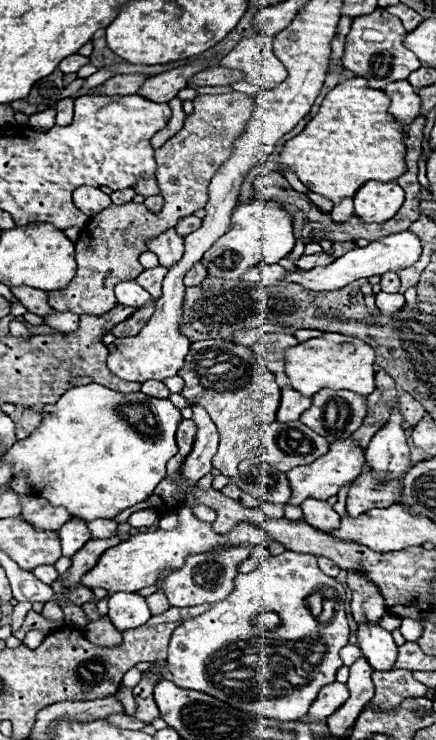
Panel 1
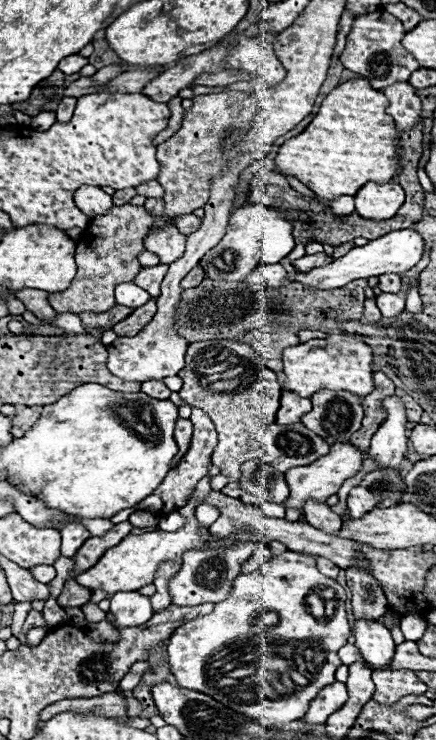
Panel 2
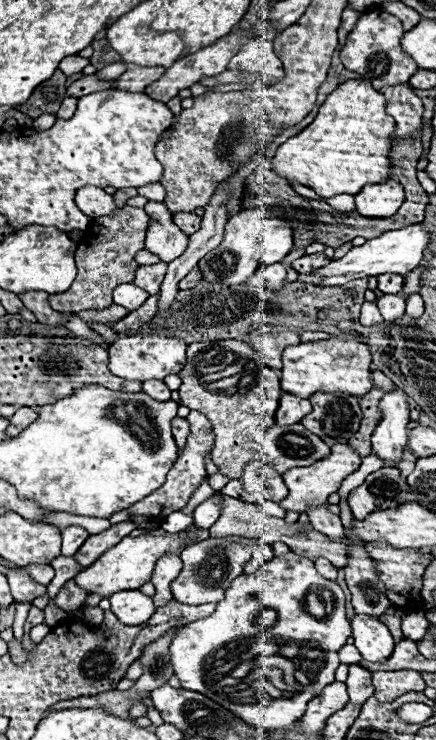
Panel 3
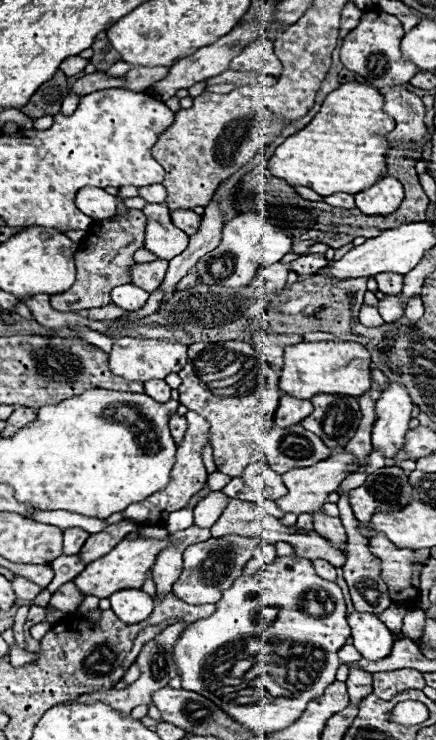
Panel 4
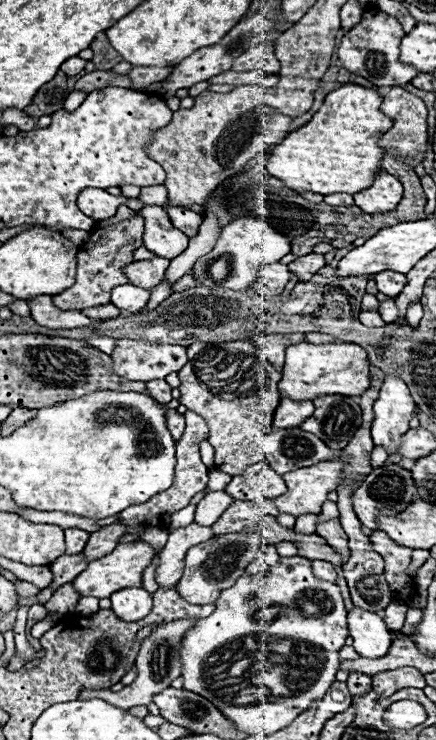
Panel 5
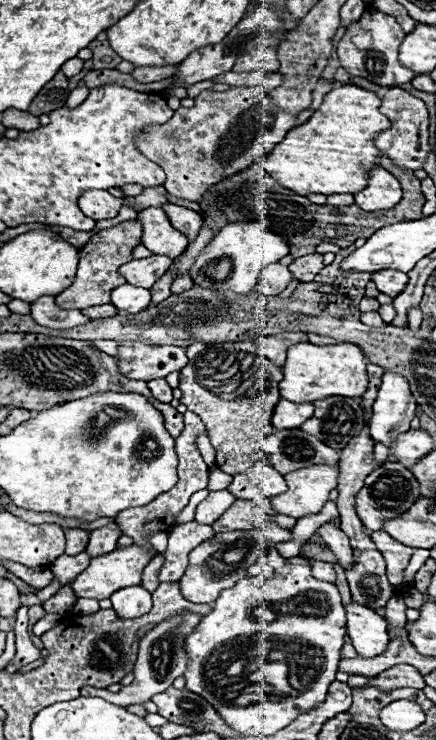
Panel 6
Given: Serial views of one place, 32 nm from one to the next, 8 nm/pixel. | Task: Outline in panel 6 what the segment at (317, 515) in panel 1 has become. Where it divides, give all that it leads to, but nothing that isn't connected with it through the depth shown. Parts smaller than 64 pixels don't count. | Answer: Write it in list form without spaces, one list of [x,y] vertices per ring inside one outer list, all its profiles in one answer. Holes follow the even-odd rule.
[[[330,522],[328,524],[324,524],[324,526],[320,526],[318,528],[318,532],[320,532],[320,536],[324,538],[324,542],[326,542],[326,546],[334,552],[334,556],[338,558],[338,564],[346,570],[346,568],[350,568],[350,564],[352,564],[352,548],[350,548],[350,542],[348,542],[348,536],[340,530],[340,528],[334,528]]]

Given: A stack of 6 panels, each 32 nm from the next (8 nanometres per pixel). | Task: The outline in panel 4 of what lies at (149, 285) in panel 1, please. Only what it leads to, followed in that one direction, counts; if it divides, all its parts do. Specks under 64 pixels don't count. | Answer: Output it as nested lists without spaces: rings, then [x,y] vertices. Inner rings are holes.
[[[158,258],[154,262],[144,262],[144,264],[134,264],[130,268],[130,278],[132,278],[132,284],[138,284],[140,288],[144,288],[146,292],[154,292],[162,280],[164,280],[164,274],[166,274],[166,260]]]

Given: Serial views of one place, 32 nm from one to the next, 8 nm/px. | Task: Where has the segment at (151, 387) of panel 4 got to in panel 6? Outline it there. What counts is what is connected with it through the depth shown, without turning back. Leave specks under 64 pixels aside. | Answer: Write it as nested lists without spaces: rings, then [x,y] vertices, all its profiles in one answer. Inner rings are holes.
[[[162,378],[162,380],[150,380],[148,388],[152,390],[154,398],[164,402],[164,404],[170,404],[172,402],[172,388],[168,386],[168,382]]]

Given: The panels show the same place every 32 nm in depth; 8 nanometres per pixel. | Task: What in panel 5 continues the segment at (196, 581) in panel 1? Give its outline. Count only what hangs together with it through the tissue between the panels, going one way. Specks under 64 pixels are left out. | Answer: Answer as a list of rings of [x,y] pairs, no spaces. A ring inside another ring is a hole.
[[[232,532],[232,534],[214,536],[208,542],[190,548],[186,554],[184,574],[176,586],[180,596],[192,604],[206,604],[218,600],[222,590],[234,586],[234,580],[238,580],[238,576],[244,576],[244,568],[250,562],[254,562],[262,546],[264,546],[264,538],[258,532],[256,534]]]

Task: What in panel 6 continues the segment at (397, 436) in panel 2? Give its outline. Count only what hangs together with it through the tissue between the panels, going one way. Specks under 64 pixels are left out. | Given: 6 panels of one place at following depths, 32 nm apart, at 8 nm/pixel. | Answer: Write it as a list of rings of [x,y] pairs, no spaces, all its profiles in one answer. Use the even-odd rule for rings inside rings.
[[[386,372],[378,390],[378,398],[372,406],[372,418],[368,422],[370,436],[376,442],[390,446],[400,432],[410,430],[410,422],[416,416],[416,400],[410,392],[410,384],[396,372]]]

